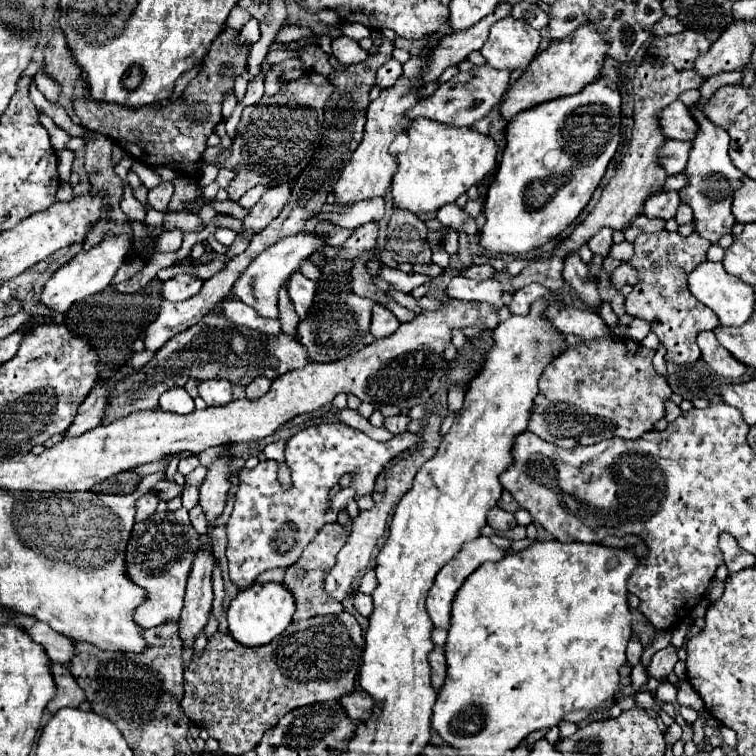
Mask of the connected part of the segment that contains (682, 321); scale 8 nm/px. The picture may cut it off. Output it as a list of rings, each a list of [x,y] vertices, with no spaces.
[[[665,229],[659,233],[641,233],[635,239],[635,255],[629,263],[639,271],[639,283],[625,299],[625,309],[629,315],[651,323],[651,331],[667,349],[667,361],[681,365],[697,361],[701,357],[697,333],[717,327],[717,315],[713,315],[709,307],[697,301],[687,287],[687,275],[707,259],[709,247],[711,241],[697,233],[683,237],[677,231]]]

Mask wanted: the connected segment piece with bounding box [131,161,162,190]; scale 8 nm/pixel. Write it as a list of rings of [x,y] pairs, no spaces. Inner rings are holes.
[[[139,161],[133,163],[131,170],[139,176],[148,190],[156,187],[162,182],[162,179],[151,167],[144,163],[139,163]]]

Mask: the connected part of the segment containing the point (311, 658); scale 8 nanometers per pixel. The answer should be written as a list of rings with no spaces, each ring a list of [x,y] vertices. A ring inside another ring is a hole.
[[[343,611],[341,615],[321,615],[321,617],[317,615],[317,617],[313,617],[313,619],[305,619],[305,621],[299,621],[299,623],[293,621],[293,623],[289,623],[289,627],[285,629],[283,635],[279,635],[277,639],[273,639],[273,643],[267,643],[265,647],[243,647],[241,643],[237,643],[235,639],[231,639],[229,633],[217,631],[217,633],[209,639],[203,655],[193,655],[191,665],[185,669],[185,693],[183,693],[183,703],[181,703],[181,707],[183,707],[183,713],[185,713],[197,727],[207,729],[207,733],[209,733],[213,739],[219,741],[223,753],[243,755],[243,753],[255,749],[257,743],[261,741],[263,733],[265,733],[269,727],[275,727],[277,721],[279,721],[285,713],[293,711],[295,707],[303,707],[303,705],[309,705],[309,703],[319,703],[319,701],[333,701],[333,699],[341,699],[341,697],[345,697],[345,695],[351,695],[353,689],[355,689],[357,667],[361,665],[363,651],[365,651],[365,639],[363,639],[363,633],[361,633],[361,625],[359,625],[357,619],[355,619],[351,613],[347,613],[347,611]]]

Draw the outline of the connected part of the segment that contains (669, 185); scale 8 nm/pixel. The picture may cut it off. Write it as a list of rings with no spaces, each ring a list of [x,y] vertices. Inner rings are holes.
[[[677,173],[677,175],[669,175],[665,185],[663,185],[663,191],[681,191],[687,183],[687,175],[685,173]]]

